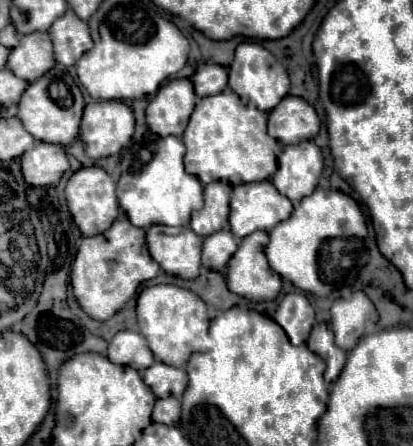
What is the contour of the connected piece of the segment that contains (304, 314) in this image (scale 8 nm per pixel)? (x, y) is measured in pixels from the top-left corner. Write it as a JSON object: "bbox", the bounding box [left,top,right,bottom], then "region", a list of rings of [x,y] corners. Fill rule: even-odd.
{"bbox":[273,293,315,345],"region":[[[289,293],[279,303],[273,319],[285,329],[293,345],[301,345],[311,333],[311,327],[315,323],[315,311],[305,293]]]}

